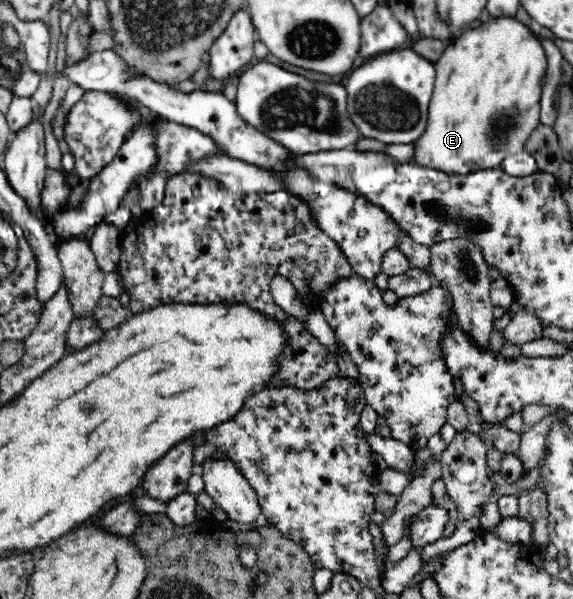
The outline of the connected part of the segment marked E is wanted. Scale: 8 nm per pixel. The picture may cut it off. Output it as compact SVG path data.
M492 17L488 22L483 22L479 27L467 29L461 32L450 43L447 43L446 48L441 54L441 58L435 62L435 70L437 77L435 79L434 91L431 102L429 103L427 127L425 133L413 143L414 159L412 163L423 167L430 167L437 171L445 173L458 173L459 175L467 175L479 169L491 169L498 167L507 155L515 155L524 147L524 143L529 139L529 135L541 125L541 93L543 79L547 75L547 56L542 43L537 40L537 36L529 32L529 28L521 24L515 17Z

